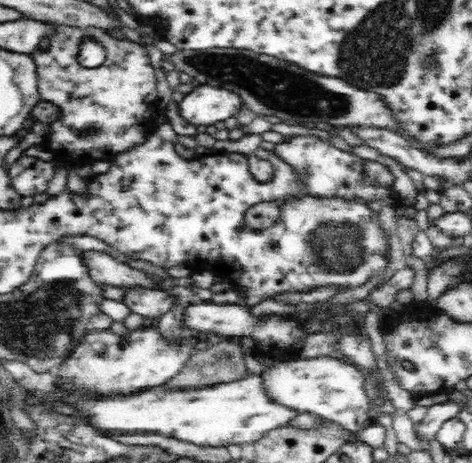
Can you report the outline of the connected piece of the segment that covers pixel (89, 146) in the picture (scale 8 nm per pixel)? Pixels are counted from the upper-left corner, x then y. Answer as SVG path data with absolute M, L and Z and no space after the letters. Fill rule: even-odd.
M56 24L53 26L53 34L49 38L49 48L39 46L30 55L36 64L40 100L51 102L58 108L58 118L50 125L51 132L47 137L47 144L60 162L112 162L112 157L123 154L130 147L139 146L145 142L149 135L146 134L145 128L158 113L156 104L159 102L155 66L151 64L147 48L131 40L115 39L107 31L96 26L80 27ZM82 36L91 36L103 44L106 52L103 64L93 68L81 66L77 53Z

